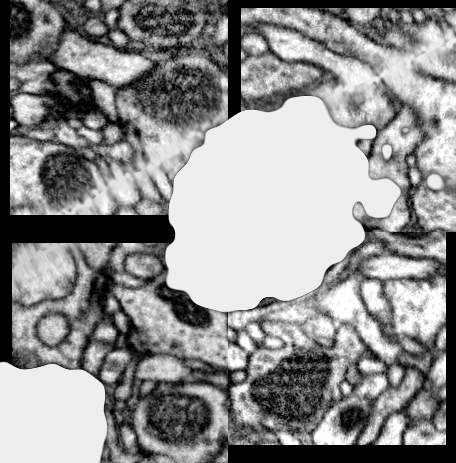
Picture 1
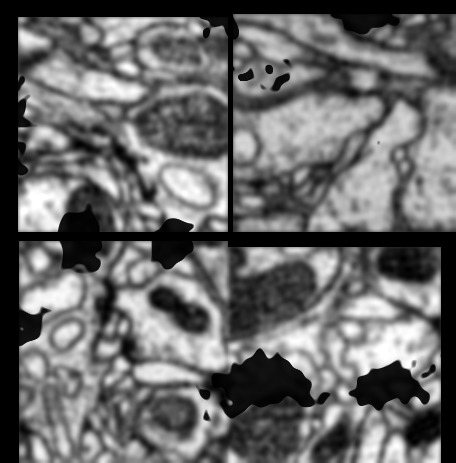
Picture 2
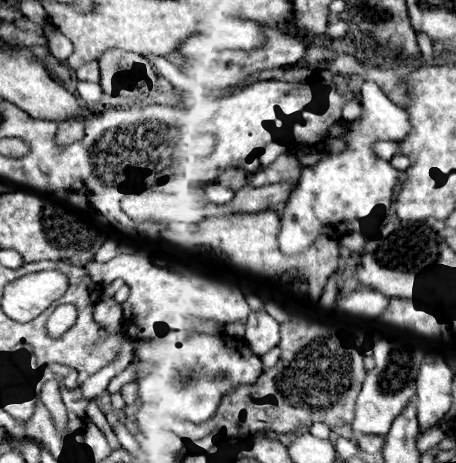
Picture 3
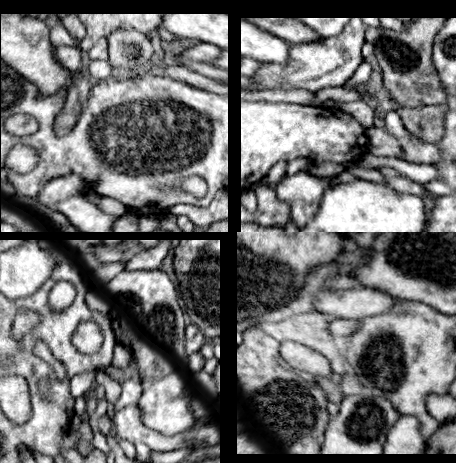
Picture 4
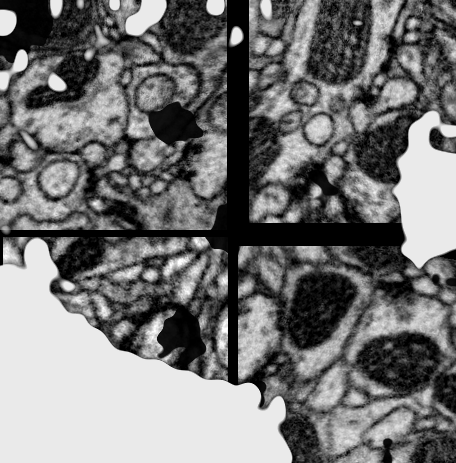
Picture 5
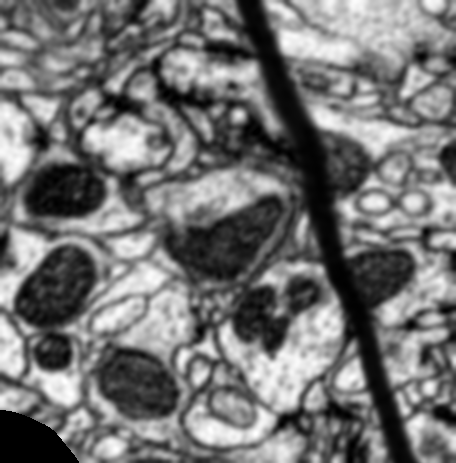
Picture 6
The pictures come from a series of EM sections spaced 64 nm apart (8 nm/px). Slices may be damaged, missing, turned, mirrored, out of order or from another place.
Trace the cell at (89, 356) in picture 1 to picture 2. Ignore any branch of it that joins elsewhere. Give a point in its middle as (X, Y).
(105, 350)

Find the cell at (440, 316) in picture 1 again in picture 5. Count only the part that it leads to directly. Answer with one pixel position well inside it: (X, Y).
(403, 340)

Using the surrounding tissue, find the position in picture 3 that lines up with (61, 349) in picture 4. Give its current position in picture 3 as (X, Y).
(67, 359)

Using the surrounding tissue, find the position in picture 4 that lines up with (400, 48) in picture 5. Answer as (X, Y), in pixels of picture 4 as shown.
(156, 215)

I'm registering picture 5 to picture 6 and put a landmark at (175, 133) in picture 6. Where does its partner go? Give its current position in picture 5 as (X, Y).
(215, 361)

